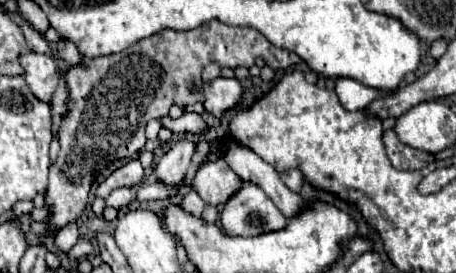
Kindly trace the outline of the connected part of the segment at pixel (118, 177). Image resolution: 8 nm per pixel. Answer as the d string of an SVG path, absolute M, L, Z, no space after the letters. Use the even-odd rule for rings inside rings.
M131 160L127 162L125 166L117 168L99 188L97 188L97 196L101 198L107 198L111 194L111 190L115 188L121 188L121 186L137 186L143 182L143 166L139 160Z

